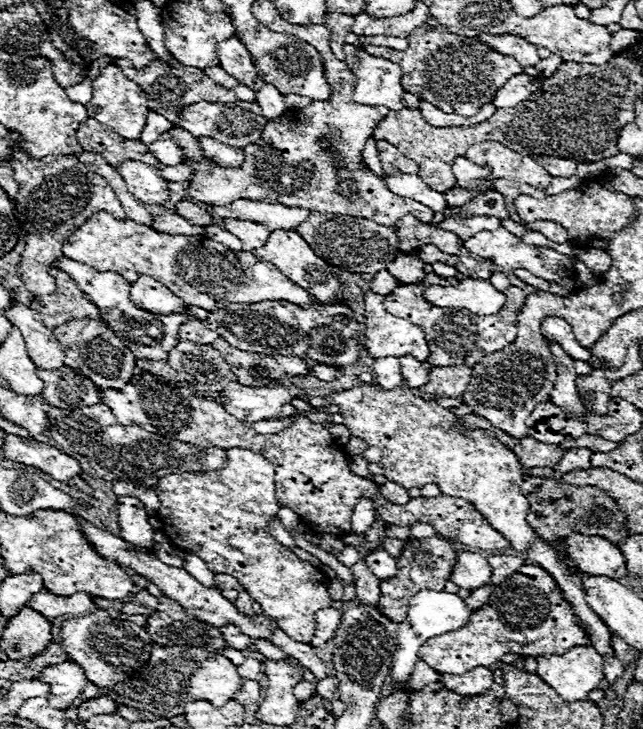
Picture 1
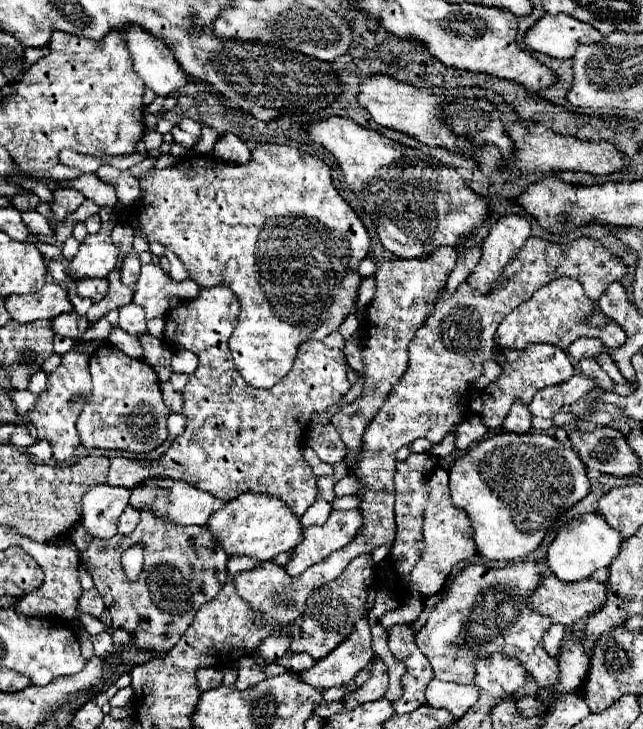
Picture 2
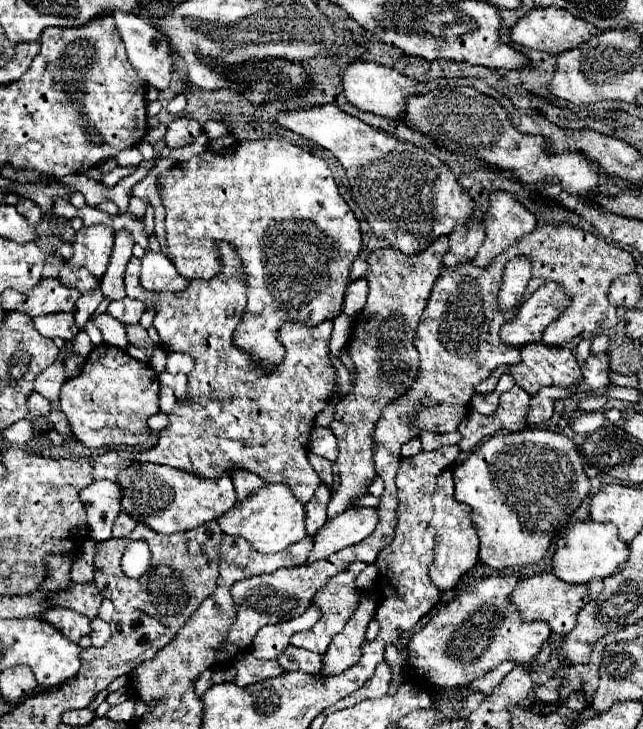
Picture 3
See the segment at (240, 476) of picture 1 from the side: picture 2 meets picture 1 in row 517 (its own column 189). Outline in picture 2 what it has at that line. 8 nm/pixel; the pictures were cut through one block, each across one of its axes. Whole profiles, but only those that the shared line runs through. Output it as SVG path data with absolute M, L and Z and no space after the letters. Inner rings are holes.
M266 142L266 144L258 144L250 152L250 160L246 164L224 162L224 160L210 158L210 156L188 156L188 158L180 160L178 164L174 164L172 168L144 172L140 178L140 186L142 186L142 190L146 190L146 198L142 198L136 206L128 208L126 212L130 216L134 216L136 220L140 220L142 236L168 246L184 262L184 266L190 272L190 278L194 282L198 282L202 288L216 286L216 284L228 284L234 290L234 294L238 296L240 306L242 306L240 326L230 336L230 352L232 352L238 372L250 386L270 388L270 386L278 384L280 378L292 368L292 362L296 358L296 348L300 342L312 340L312 338L322 340L322 336L328 336L330 332L338 330L344 316L348 316L352 312L354 302L356 302L356 288L360 284L360 276L358 276L356 268L358 268L360 260L368 254L370 236L368 236L364 224L360 222L360 218L356 216L356 212L342 200L342 196L334 188L330 168L326 166L324 160L320 160L312 154L306 154L298 148L286 146L286 144L268 144Z

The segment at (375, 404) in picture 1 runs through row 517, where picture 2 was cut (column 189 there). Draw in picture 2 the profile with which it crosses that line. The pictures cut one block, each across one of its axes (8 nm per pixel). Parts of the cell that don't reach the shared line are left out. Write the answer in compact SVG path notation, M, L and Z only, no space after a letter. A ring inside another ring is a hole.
M164 476L148 478L148 480L144 480L144 484L130 488L130 506L132 508L148 510L156 518L166 520L166 522L176 524L176 526L194 526L194 524L204 526L204 524L208 524L212 512L220 510L228 502L230 500L220 500L210 492L204 492L196 486L186 484L184 480L172 480L172 478L164 478Z

